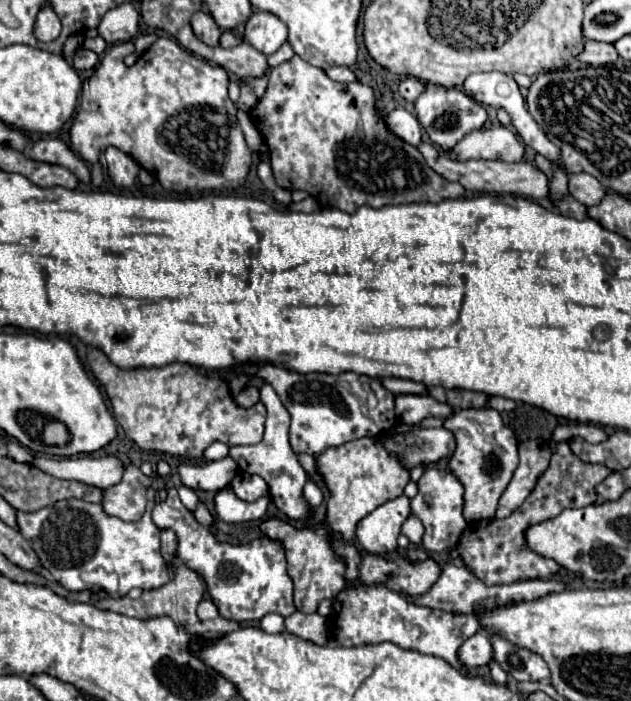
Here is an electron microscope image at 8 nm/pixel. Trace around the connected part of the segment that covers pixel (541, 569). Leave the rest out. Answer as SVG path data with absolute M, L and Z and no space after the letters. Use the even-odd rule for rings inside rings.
M567 442L557 444L557 450L551 458L549 468L539 478L539 482L533 488L533 492L529 494L529 498L509 518L479 520L479 522L471 522L465 528L463 536L459 538L459 548L457 548L457 552L461 554L465 566L471 568L471 572L481 582L485 582L487 586L511 584L515 580L529 580L529 578L551 578L553 574L559 572L559 564L531 552L525 546L523 532L531 524L537 524L537 522L543 522L547 518L557 516L567 506L569 508L581 508L581 506L593 504L595 498L597 498L595 486L599 482L603 482L609 476L609 472L611 470L603 464L587 464L587 462L579 460L571 452Z

